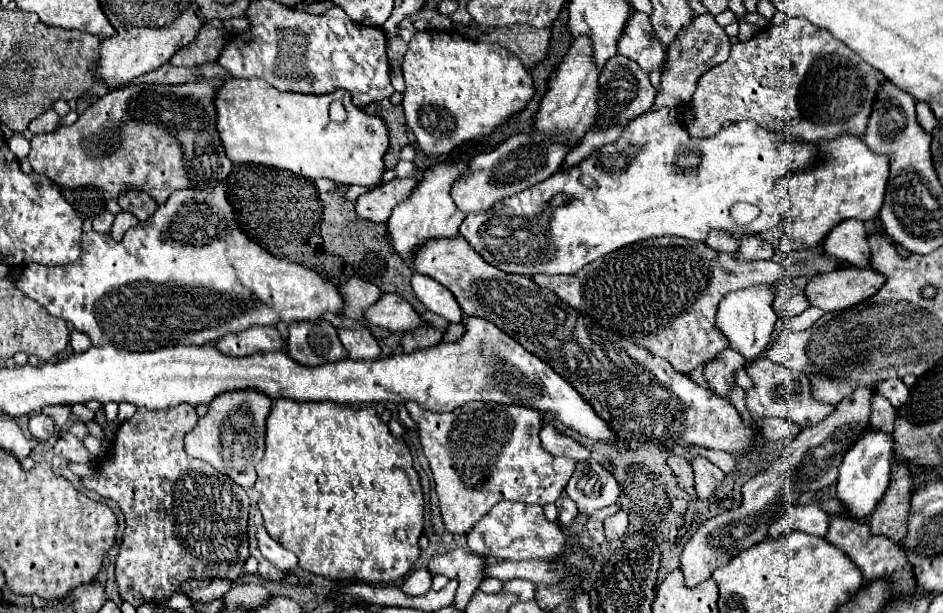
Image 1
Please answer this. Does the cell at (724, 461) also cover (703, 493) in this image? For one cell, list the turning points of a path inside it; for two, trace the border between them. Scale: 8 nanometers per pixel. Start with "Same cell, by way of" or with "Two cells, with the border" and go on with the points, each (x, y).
Two cells, with the border (690, 458), (707, 458), (712, 464), (723, 470), (725, 475)

